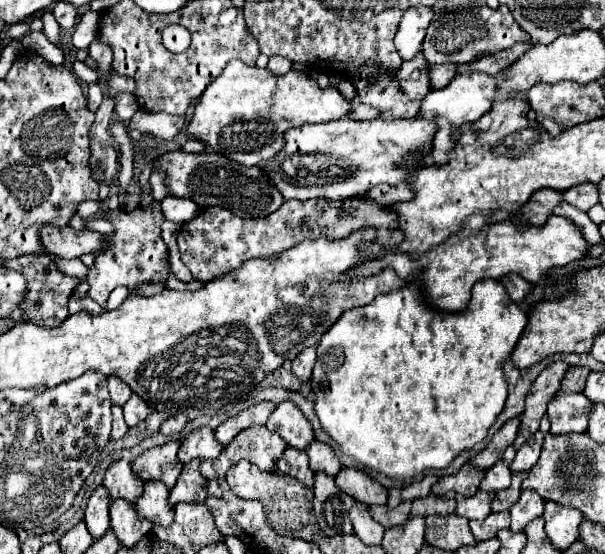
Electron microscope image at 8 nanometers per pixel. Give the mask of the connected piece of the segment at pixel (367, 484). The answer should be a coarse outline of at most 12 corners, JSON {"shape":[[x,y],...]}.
{"shape":[[344,466],[336,486],[368,506],[386,504],[388,490],[356,468]]}

